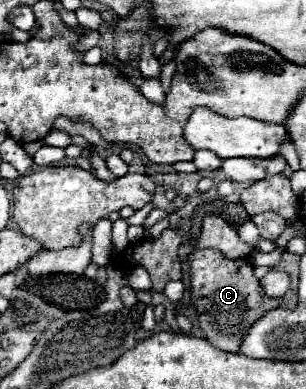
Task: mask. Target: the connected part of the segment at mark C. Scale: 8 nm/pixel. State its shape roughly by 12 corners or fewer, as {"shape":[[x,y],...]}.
{"shape":[[188,255],[196,321],[240,353],[244,333],[280,305],[250,257]]}

